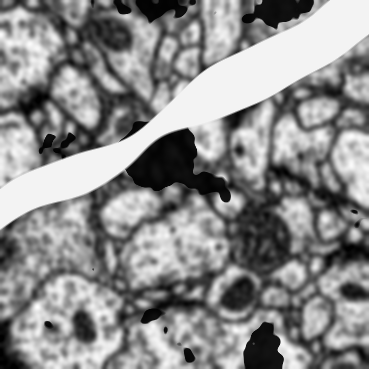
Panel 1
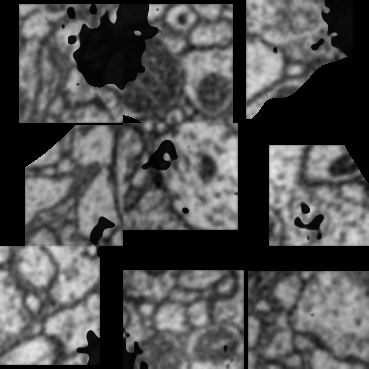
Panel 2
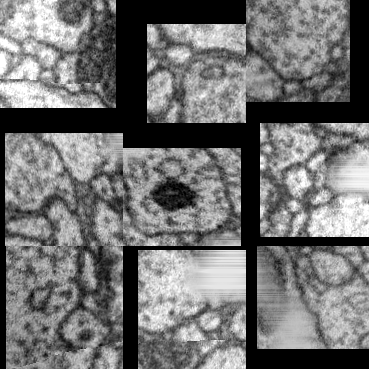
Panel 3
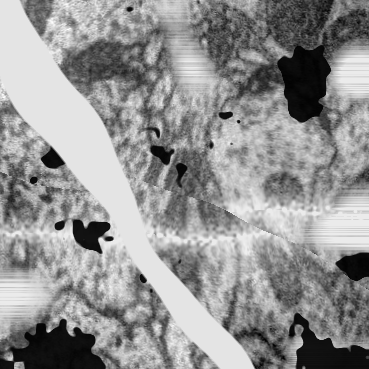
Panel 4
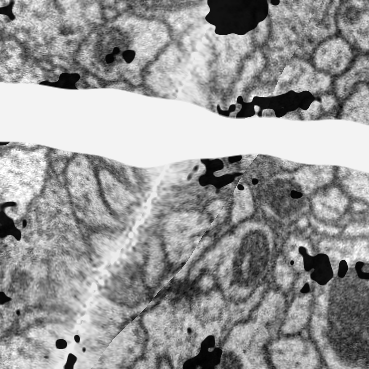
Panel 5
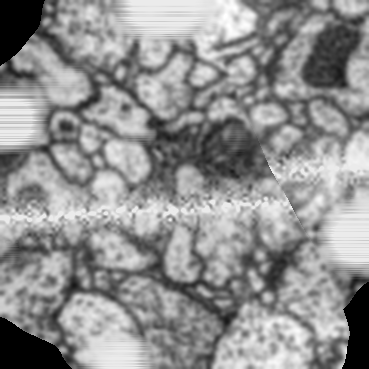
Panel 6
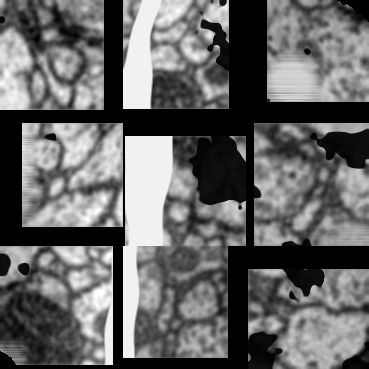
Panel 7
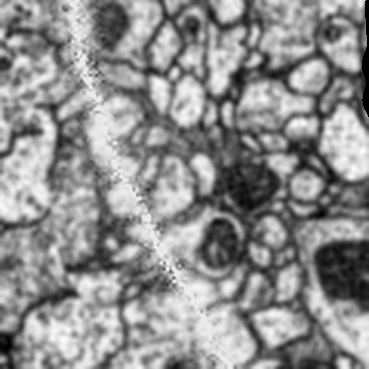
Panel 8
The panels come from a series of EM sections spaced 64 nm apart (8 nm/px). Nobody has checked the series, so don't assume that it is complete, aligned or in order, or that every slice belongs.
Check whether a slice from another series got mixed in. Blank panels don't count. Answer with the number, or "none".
4

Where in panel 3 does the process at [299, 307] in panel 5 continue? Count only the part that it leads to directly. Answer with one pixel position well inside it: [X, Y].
[332, 269]

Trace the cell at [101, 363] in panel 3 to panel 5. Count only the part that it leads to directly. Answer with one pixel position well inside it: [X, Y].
[286, 279]

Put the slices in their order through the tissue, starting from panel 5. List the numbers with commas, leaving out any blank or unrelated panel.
5, 8, 6, 2, 1, 7, 3

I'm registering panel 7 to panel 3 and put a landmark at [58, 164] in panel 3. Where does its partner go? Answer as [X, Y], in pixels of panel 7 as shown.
[324, 302]

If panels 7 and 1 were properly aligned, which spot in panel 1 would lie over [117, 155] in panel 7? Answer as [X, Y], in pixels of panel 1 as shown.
[247, 163]

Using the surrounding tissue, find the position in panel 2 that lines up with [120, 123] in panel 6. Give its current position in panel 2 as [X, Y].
[81, 337]

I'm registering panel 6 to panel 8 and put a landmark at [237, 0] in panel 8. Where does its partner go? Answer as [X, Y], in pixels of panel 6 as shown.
[64, 74]

